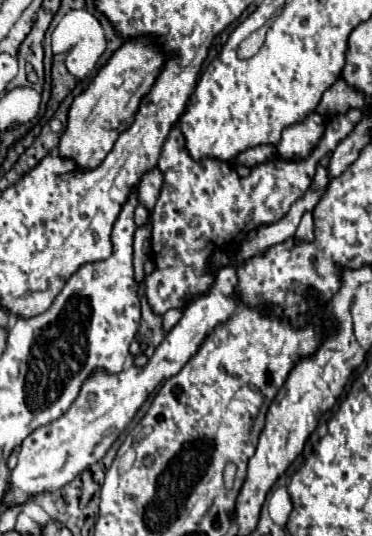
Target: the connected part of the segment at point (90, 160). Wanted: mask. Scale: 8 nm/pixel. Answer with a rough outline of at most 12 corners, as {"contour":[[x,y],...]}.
{"contour":[[125,40],[73,100],[57,146],[93,170],[131,126],[163,50]]}

